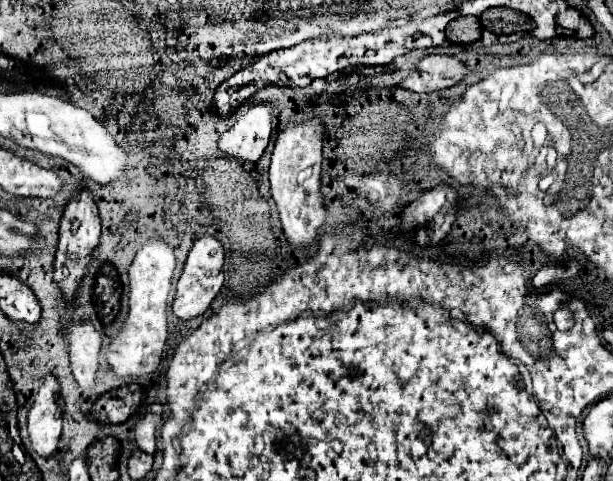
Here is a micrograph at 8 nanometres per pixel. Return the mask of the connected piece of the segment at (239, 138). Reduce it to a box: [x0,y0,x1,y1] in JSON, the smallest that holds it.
[218,104,270,162]

